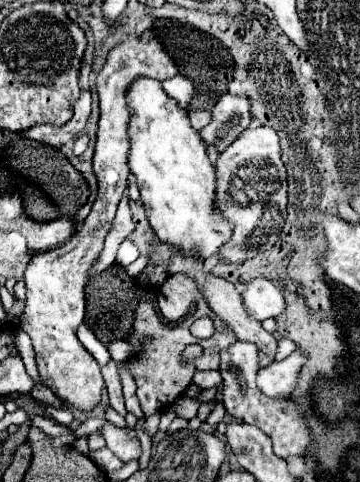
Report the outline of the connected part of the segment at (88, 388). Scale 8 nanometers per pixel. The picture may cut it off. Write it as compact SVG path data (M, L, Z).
M132 36L108 52L106 64L96 78L96 90L100 96L100 122L94 150L94 172L98 176L100 186L98 198L92 206L90 216L74 232L74 236L60 248L54 248L52 252L36 254L30 260L24 274L28 294L26 294L26 310L20 316L20 328L34 342L36 364L44 384L54 394L58 394L64 400L64 404L80 412L92 412L92 408L100 402L100 394L104 388L100 366L94 360L94 356L82 346L82 342L76 336L76 330L84 322L84 306L86 306L84 288L88 282L90 268L94 266L104 248L104 238L112 228L118 202L128 186L130 170L126 156L130 148L128 138L130 108L126 104L126 90L140 76L162 82L176 74L178 68L174 58L164 50L164 46L156 38L142 40L140 36Z

